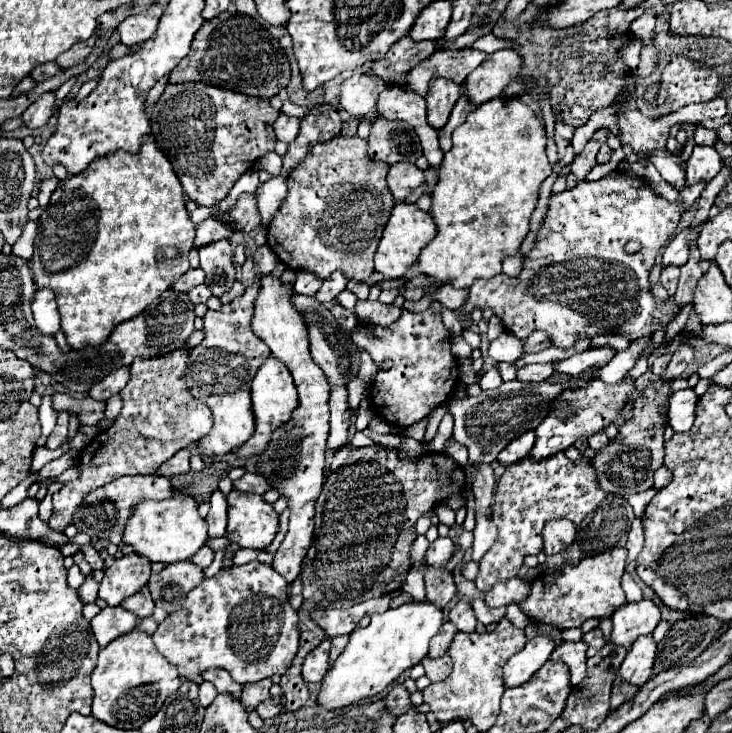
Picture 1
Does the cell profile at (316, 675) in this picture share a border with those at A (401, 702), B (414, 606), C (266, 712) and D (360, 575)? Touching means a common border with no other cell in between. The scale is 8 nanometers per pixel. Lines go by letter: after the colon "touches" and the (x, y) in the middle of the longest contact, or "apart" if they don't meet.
A: apart
B: touches (325, 674)
C: apart
D: touches (305, 658)

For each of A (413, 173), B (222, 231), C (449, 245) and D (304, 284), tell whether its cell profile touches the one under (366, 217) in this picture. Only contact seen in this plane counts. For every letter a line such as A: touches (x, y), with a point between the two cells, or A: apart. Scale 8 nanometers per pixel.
A: touches (387, 186)
B: apart
C: apart
D: touches (311, 273)

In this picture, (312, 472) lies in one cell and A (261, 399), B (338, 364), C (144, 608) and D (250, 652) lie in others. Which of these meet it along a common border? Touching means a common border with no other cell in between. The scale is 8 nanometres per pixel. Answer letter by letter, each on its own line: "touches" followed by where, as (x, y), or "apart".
A: touches (294, 386)
B: touches (308, 338)
C: apart
D: touches (279, 573)

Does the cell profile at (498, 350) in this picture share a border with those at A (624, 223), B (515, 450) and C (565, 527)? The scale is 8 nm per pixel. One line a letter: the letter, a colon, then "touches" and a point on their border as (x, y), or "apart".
A: touches (514, 335)
B: apart
C: apart

